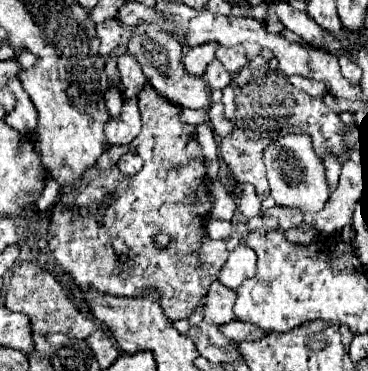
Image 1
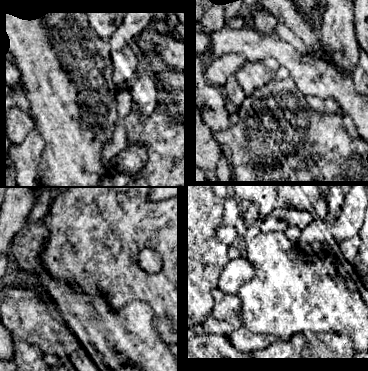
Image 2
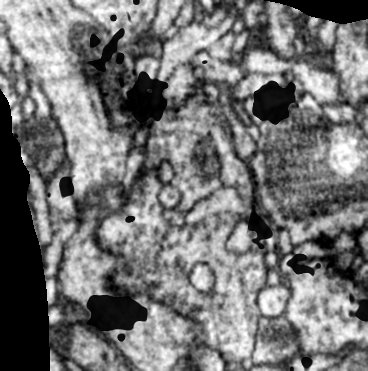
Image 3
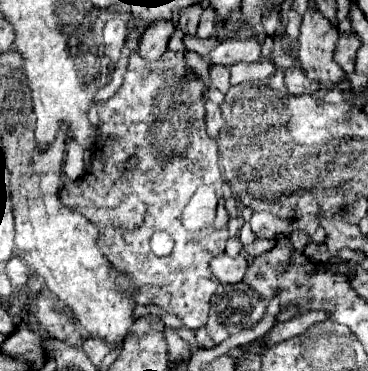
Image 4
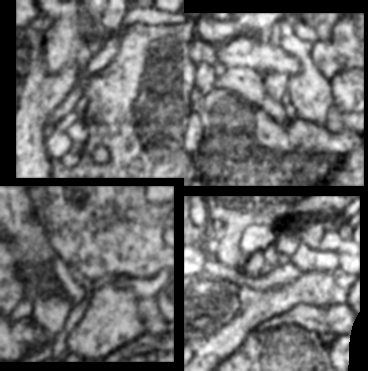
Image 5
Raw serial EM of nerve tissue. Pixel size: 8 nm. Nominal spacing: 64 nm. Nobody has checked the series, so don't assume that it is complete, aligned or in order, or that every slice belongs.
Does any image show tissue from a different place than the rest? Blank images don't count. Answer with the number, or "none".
none

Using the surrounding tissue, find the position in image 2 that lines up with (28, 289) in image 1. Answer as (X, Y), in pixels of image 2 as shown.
(17, 303)

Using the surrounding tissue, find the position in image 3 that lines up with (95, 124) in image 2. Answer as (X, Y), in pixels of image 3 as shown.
(121, 135)

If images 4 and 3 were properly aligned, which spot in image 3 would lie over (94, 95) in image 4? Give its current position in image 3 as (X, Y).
(129, 133)

